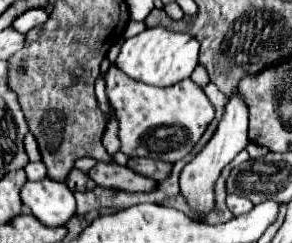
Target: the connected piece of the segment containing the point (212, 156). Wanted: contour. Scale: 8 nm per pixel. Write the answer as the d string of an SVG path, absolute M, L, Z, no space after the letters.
M239 88L231 92L231 96L227 98L227 104L225 104L225 114L223 118L219 120L217 124L217 130L215 134L211 136L211 140L203 146L203 150L191 160L185 164L185 168L181 170L179 174L179 184L181 184L181 192L183 196L189 200L189 204L199 210L199 212L211 212L213 210L213 204L215 204L215 196L213 196L213 186L215 186L215 180L219 178L223 166L227 166L243 148L247 148L249 144L249 138L243 136L243 112L249 112Z

